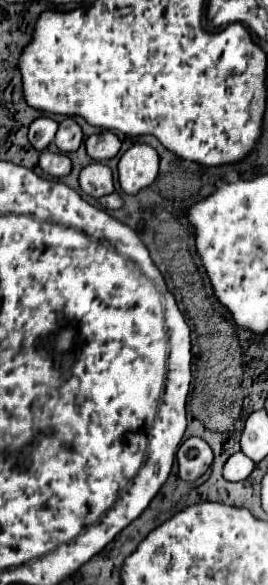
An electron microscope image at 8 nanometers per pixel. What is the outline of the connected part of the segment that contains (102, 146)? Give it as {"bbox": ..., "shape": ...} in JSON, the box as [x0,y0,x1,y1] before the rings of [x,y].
{"bbox":[85,131,121,161],"shape":[[[103,131],[103,133],[91,135],[85,141],[85,147],[87,147],[87,153],[89,153],[91,159],[95,159],[95,161],[107,161],[107,159],[113,159],[119,153],[121,141],[117,139],[115,133]]]}

